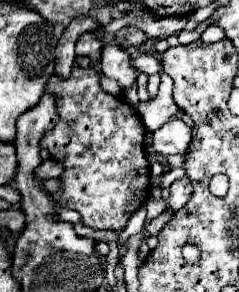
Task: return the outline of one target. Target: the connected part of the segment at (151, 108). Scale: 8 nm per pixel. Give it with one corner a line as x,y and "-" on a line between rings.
162,72
160,78
158,97
140,105
140,115
142,115
144,126
149,132
156,131
169,118
176,113
180,113
180,107
174,105
174,101
172,101
173,81
171,77

